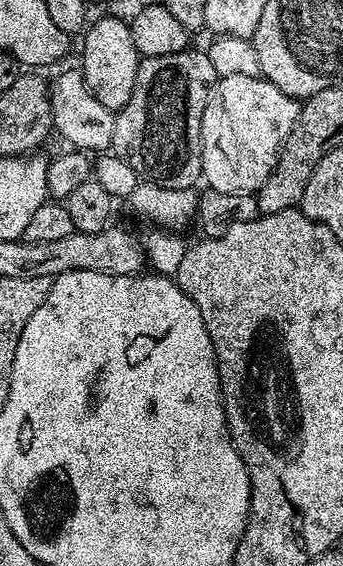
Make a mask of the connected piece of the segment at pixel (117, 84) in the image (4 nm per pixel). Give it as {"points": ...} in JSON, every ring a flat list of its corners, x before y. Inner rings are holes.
{"points":[[102,17,85,30,82,41,82,62,80,68,84,75,84,83,88,83,88,91,96,95,96,100,108,111,119,113,132,99,132,87,136,87,136,71,140,55,136,51,136,43,132,43,132,31,125,20,118,17]]}

